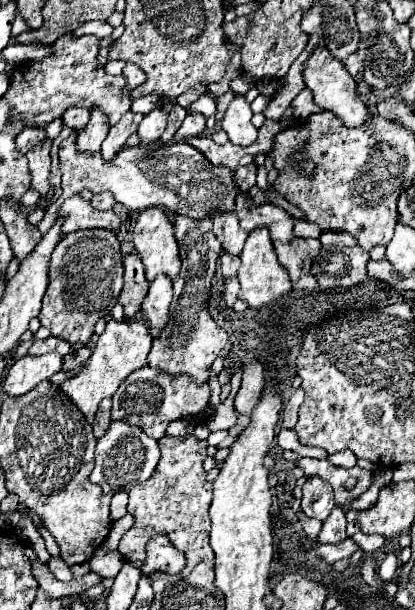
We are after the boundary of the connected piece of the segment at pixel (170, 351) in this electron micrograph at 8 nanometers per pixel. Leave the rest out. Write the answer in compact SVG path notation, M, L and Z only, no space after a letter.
M170 215L176 239L180 245L182 271L174 281L174 299L170 305L170 321L162 329L160 337L154 339L152 349L148 353L148 365L166 371L168 375L190 375L194 381L206 383L210 375L210 365L224 349L228 335L220 329L210 313L208 313L208 297L210 297L210 281L216 271L216 259L220 255L220 243L212 233L210 219L188 219L184 215Z

